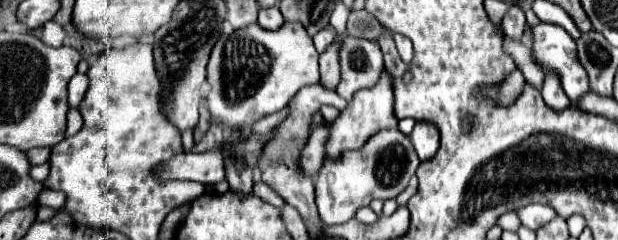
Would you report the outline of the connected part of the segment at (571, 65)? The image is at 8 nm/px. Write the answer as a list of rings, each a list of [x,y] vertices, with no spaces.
[[[538,24],[532,28],[534,42],[532,52],[544,70],[560,74],[562,88],[576,102],[584,92],[592,92],[588,76],[576,56],[576,42],[572,36],[556,24]]]

